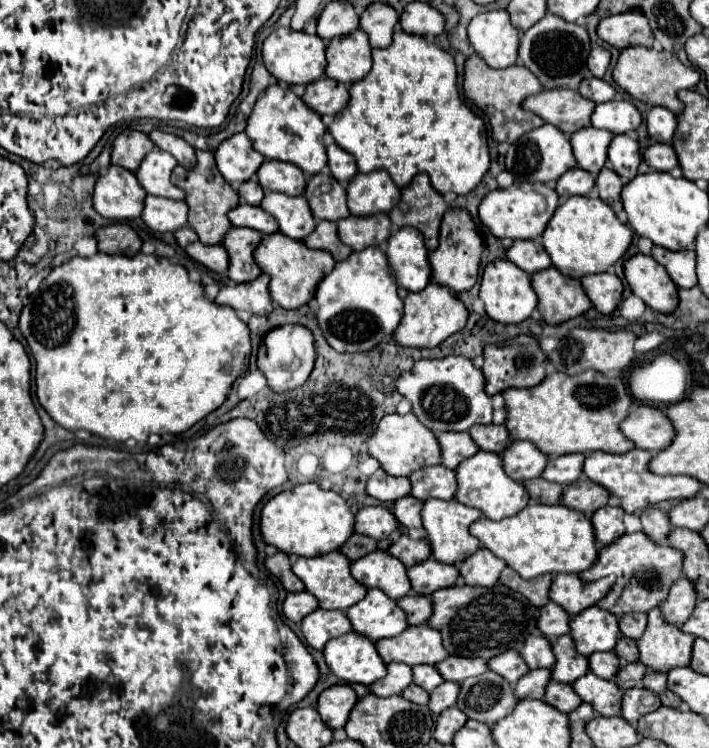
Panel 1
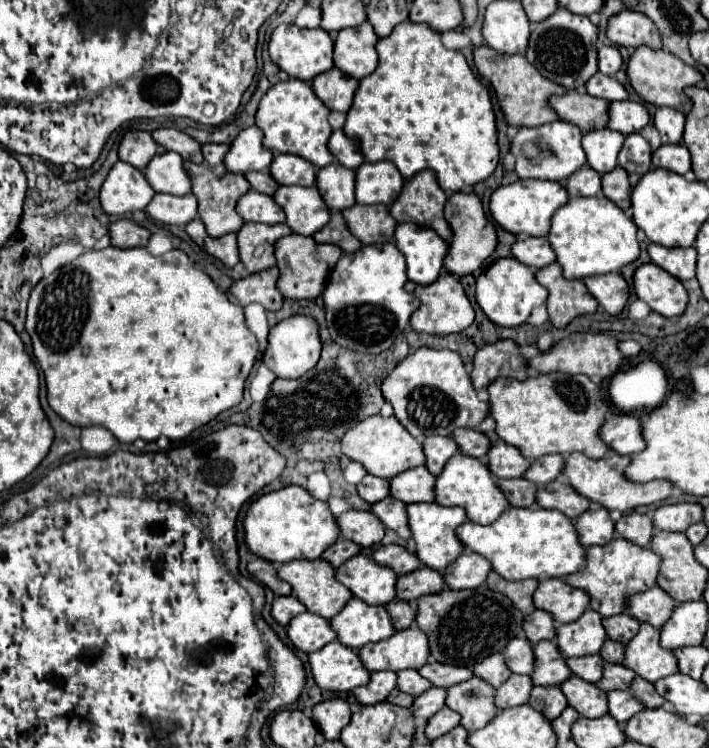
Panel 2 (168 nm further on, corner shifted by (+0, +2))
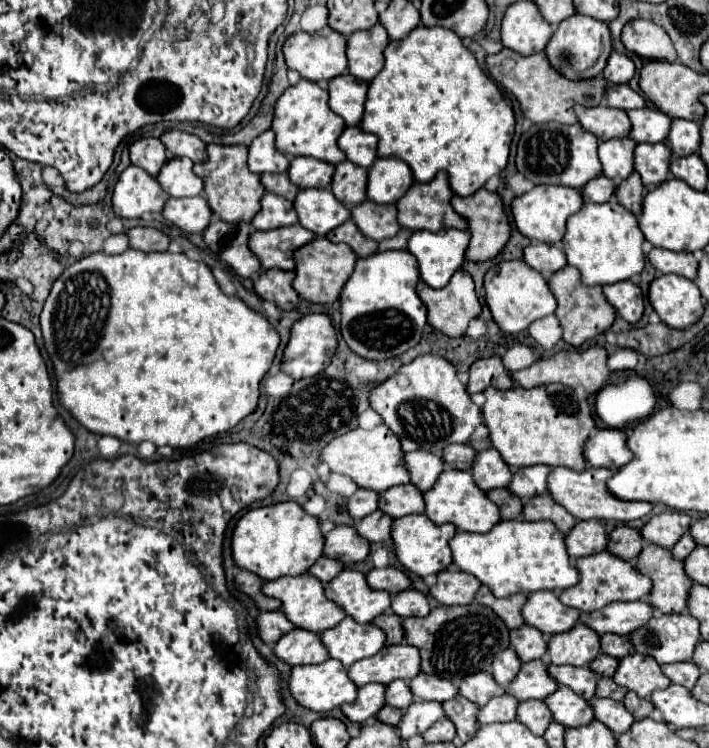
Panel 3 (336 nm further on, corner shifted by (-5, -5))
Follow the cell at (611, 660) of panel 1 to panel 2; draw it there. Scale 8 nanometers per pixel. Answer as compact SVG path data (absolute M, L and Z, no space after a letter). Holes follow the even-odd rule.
M588 655L588 657L578 657L578 659L566 657L566 665L572 671L572 675L576 675L588 683L600 681L600 673L602 673L600 655Z

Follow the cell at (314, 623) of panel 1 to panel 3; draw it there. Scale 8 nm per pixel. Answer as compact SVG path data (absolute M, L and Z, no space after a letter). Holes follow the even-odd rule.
M293 628L281 638L275 646L275 654L291 666L321 664L329 658L329 652L325 652L319 634L305 632L301 628Z

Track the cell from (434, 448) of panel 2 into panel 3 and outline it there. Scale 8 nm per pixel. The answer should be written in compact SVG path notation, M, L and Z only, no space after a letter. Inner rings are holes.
M409 452L405 454L405 462L411 472L411 484L415 484L423 492L427 492L435 484L445 468L441 456L433 452Z

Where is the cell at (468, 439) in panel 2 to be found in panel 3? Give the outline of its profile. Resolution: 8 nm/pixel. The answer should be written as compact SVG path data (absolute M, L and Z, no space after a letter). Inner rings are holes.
M449 444L443 450L443 460L451 468L459 468L459 470L471 470L475 456L477 456L477 452L469 444Z

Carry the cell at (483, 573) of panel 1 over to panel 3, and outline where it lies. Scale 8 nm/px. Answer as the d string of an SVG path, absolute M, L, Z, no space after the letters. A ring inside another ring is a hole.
M445 570L437 574L437 584L429 590L429 594L443 606L463 606L473 602L479 586L481 584L477 584L473 576L465 576L465 572Z

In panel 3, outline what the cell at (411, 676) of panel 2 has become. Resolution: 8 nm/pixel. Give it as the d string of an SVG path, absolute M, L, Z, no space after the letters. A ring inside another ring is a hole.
M395 680L393 684L387 686L387 694L385 694L387 702L395 708L409 708L409 704L413 704L413 694L409 692L409 684L405 680Z

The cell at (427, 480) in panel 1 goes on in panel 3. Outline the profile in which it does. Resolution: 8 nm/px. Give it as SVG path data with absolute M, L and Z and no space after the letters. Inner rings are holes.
M413 484L393 486L379 494L379 510L389 514L391 518L401 518L407 514L423 514L425 512L423 492L417 492Z

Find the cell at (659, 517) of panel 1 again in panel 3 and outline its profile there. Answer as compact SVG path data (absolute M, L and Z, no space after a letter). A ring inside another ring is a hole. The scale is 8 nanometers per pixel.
M617 526L609 534L607 550L623 560L635 560L637 552L641 552L641 548L643 548L643 538L641 538L641 532L637 528Z

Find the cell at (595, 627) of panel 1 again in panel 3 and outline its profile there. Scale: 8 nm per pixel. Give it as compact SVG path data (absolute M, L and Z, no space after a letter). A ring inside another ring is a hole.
M577 624L569 632L553 634L549 638L549 660L551 664L571 664L571 666L589 666L601 652L597 632Z

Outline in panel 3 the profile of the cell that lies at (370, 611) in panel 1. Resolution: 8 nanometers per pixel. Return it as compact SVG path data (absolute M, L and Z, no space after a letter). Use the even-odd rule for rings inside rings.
M345 616L337 626L321 634L321 642L329 650L331 658L351 666L357 660L377 654L385 646L385 632L381 632L373 622L357 624Z

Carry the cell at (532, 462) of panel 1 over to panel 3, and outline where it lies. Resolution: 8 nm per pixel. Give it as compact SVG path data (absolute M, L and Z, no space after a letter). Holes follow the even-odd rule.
M495 448L483 450L477 454L473 462L473 478L481 490L493 490L493 488L505 488L509 486L509 480L513 478L511 468L505 464L501 454Z

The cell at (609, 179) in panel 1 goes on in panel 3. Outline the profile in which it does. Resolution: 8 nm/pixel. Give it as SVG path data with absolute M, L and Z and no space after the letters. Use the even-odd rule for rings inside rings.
M633 172L629 178L621 180L617 184L617 192L615 192L615 200L621 202L621 206L625 206L629 212L633 212L635 216L641 214L641 200L643 200L643 184L641 184L641 176L637 176L637 172Z

